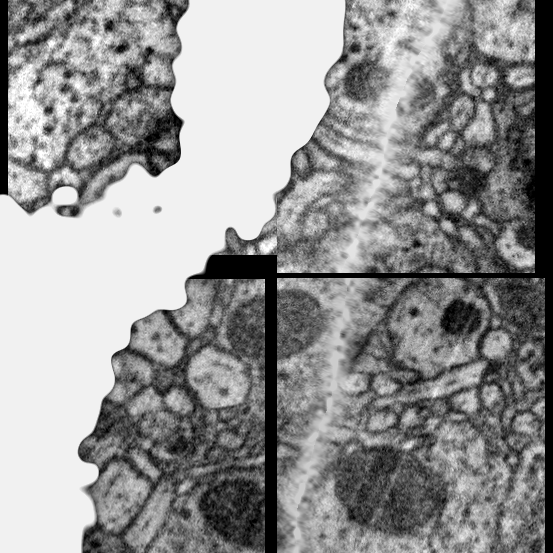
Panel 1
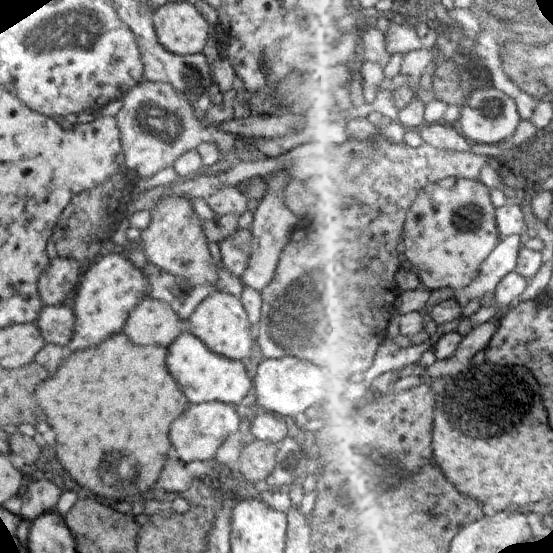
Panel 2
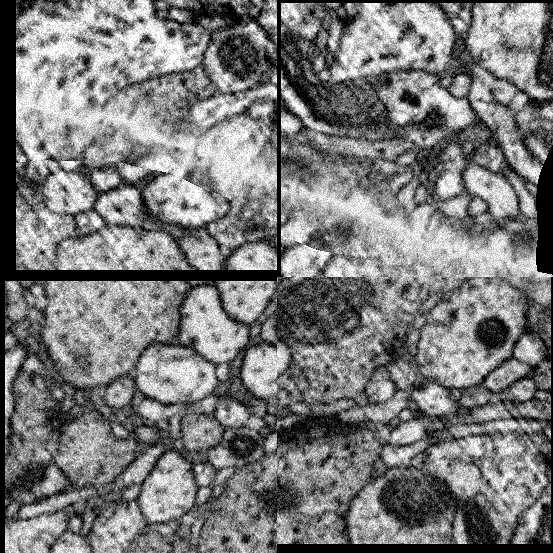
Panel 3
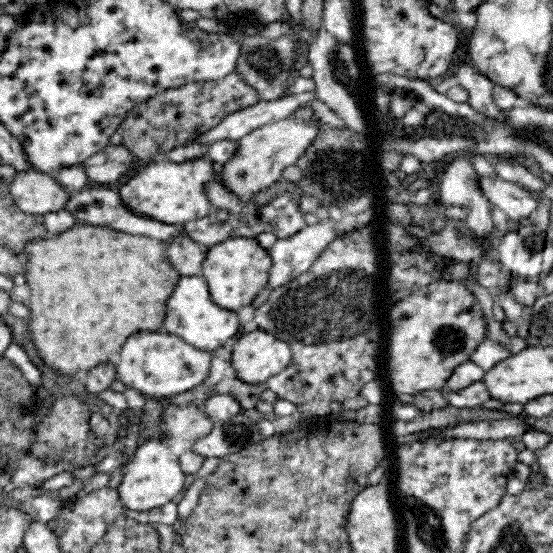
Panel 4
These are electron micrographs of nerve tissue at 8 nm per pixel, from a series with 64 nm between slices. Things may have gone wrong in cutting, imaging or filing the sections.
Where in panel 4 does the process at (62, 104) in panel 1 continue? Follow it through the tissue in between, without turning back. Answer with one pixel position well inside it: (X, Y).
(69, 75)

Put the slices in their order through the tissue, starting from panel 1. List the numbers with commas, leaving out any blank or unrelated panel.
1, 2, 3, 4

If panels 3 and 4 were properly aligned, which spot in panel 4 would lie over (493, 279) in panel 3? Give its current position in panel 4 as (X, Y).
(450, 287)

